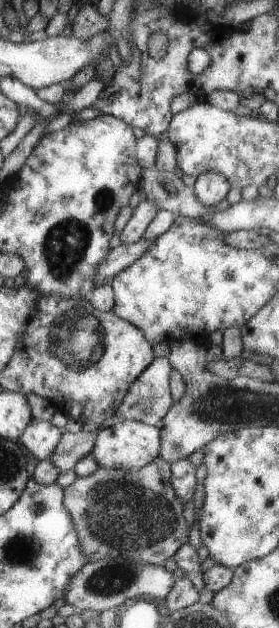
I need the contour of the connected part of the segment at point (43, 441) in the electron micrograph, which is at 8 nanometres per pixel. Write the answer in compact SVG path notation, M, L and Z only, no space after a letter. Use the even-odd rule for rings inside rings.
M31 418L20 434L19 440L27 452L41 461L50 456L60 435L60 430L54 427L50 421Z

